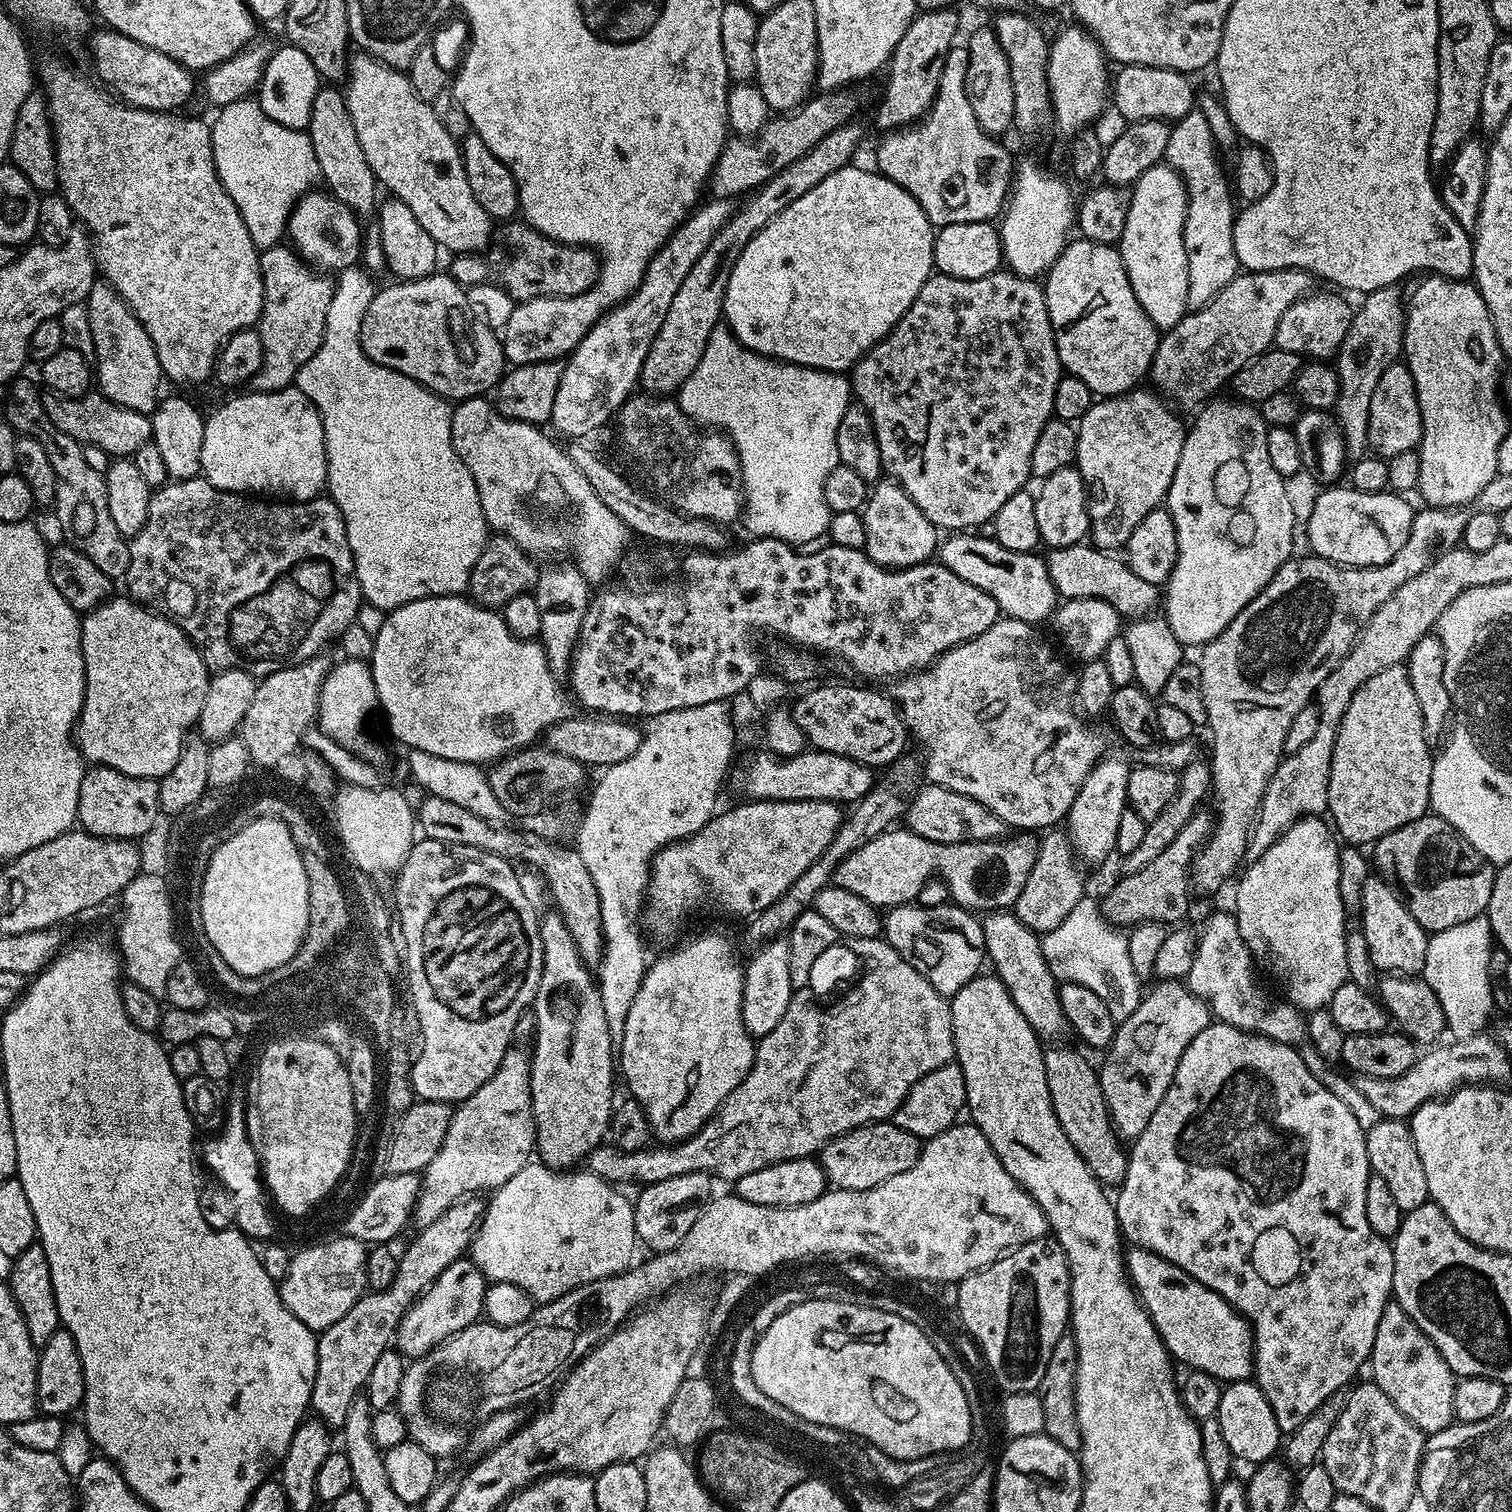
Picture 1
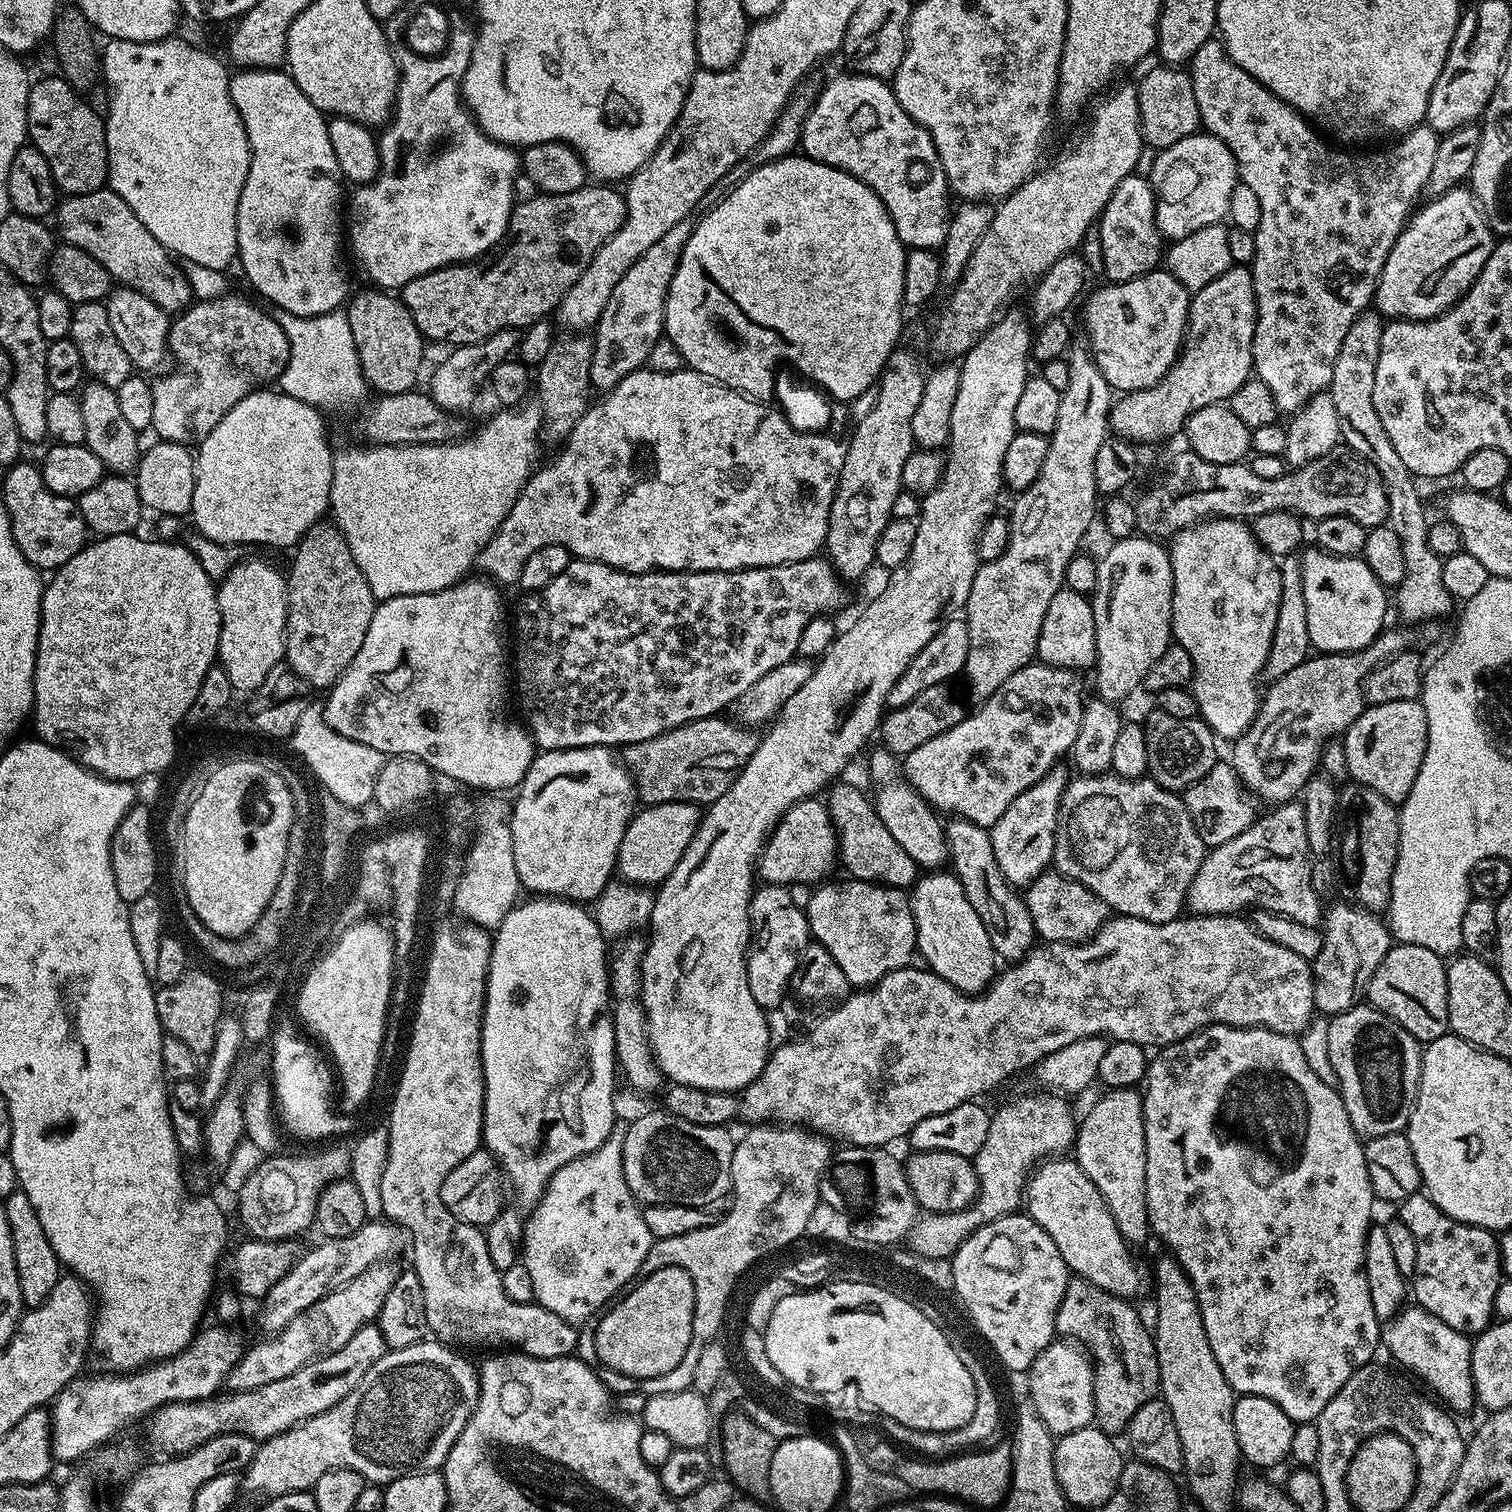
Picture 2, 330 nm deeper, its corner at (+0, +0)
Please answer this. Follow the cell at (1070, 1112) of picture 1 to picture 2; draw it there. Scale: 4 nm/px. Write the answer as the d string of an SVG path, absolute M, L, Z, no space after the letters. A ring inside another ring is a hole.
M952 818L949 821L943 827L944 837L948 843L948 858L951 871L962 882L962 890L966 894L966 898L970 898L970 906L974 906L978 918L982 918L982 926L986 926L986 934L990 934L990 942L994 946L997 957L1001 961L1008 960L1004 962L1023 960L1025 954L1032 951L1037 943L1036 927L1030 918L1030 910L1025 897L1008 883L1008 880L1002 874L1002 869L998 867L998 858L994 858L991 831L969 820Z

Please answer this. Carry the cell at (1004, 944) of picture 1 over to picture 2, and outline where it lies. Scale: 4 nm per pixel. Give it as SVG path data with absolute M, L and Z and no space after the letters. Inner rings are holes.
M876 746L868 756L868 776L872 779L872 784L876 787L874 795L874 807L878 818L882 818L882 826L894 834L898 846L914 858L914 862L924 870L940 870L949 863L948 843L944 837L944 827L937 809L927 804L918 794L918 790L908 784L904 779L901 768L901 761L897 756L889 752L883 746Z

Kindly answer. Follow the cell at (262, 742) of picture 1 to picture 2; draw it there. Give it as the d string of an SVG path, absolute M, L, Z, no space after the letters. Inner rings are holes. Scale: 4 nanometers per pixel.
M321 522L314 525L301 538L300 543L296 545L294 555L296 555L296 561L293 562L292 569L287 569L286 572L286 579L288 581L288 630L284 633L286 662L312 689L320 690L320 688L324 688L323 690L328 690L336 683L336 679L347 670L350 662L354 662L354 654L358 654L358 650L362 650L362 638L366 638L366 630L370 630L370 618L374 614L378 601L372 595L372 591L362 574L362 570L358 570L358 566L354 562L354 554L350 554L350 546L346 546L346 538L340 533L335 523Z

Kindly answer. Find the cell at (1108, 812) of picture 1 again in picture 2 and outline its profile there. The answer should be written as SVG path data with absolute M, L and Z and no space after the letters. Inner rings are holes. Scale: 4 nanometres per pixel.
M1133 534L1131 536L1127 536L1124 540L1117 540L1111 546L1112 549L1109 550L1108 553L1105 554L1104 557L1099 557L1098 563L1096 565L1096 590L1091 593L1090 599L1092 601L1092 609L1094 610L1094 630L1096 631L1096 663L1094 665L1094 673L1096 672L1096 684L1100 687L1099 695L1104 698L1117 698L1116 696L1128 696L1132 691L1137 687L1138 689L1143 685L1144 679L1146 678L1146 674L1150 670L1150 666L1154 666L1154 662L1158 662L1158 658L1162 658L1162 654L1166 654L1166 650L1168 649L1169 644L1173 643L1174 637L1172 635L1172 599L1174 598L1174 570L1172 569L1172 557L1170 555L1169 549L1167 547L1164 548L1159 539L1149 538L1144 534Z

